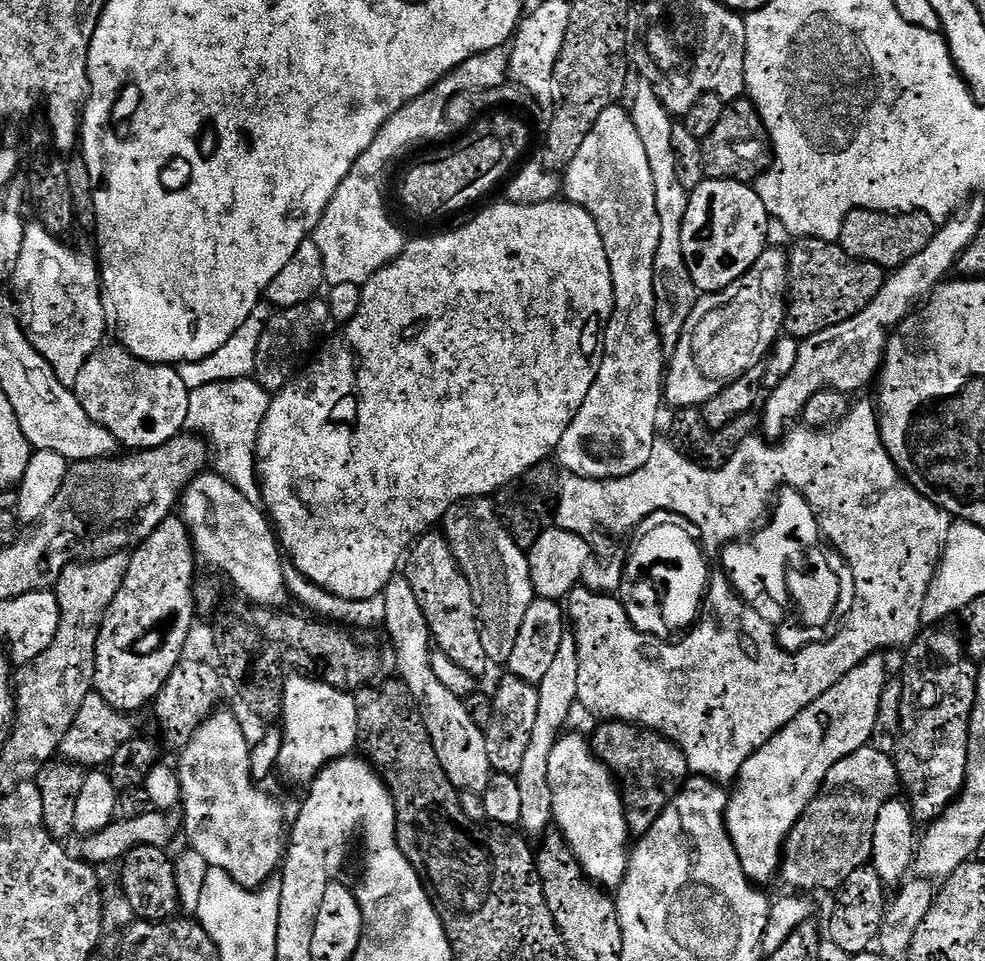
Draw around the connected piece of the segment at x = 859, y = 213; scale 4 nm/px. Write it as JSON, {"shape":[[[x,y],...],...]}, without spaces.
{"shape":[[[857,208],[844,219],[838,243],[855,260],[865,260],[879,268],[895,270],[930,246],[936,237],[937,227],[937,221],[925,212],[875,212],[869,208]]]}

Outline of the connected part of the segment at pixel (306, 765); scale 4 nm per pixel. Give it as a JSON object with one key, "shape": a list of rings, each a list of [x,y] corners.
{"shape":[[[293,673],[285,677],[282,685],[282,725],[286,730],[283,728],[284,745],[278,772],[296,784],[308,786],[324,768],[336,760],[343,760],[355,744],[357,747],[361,739],[359,703],[345,689],[317,677]]]}

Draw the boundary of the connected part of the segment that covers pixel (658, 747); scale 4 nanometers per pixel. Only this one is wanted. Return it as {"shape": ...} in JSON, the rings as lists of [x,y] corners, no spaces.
{"shape":[[[624,719],[610,720],[601,723],[601,725],[601,728],[593,736],[590,736],[592,751],[612,769],[613,773],[623,783],[624,780],[628,783],[628,792],[626,788],[628,827],[633,833],[646,833],[652,829],[652,823],[660,816],[660,812],[667,807],[668,801],[681,791],[682,785],[689,779],[688,760],[684,756],[684,751],[674,741],[660,742],[660,736],[654,738],[654,734],[648,734],[648,728],[641,728],[638,724],[627,724]]]}

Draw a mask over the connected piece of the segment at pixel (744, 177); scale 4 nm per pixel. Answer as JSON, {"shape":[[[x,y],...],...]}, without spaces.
{"shape":[[[741,98],[727,105],[722,114],[722,122],[710,130],[710,134],[702,141],[704,145],[704,171],[714,180],[738,180],[741,182],[752,182],[764,175],[772,166],[774,153],[772,151],[772,140],[768,136],[768,130],[760,116],[756,105],[747,98]]]}

